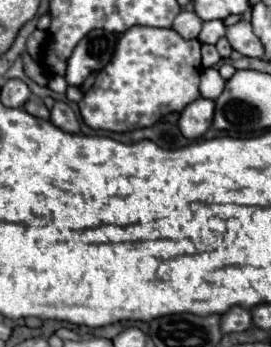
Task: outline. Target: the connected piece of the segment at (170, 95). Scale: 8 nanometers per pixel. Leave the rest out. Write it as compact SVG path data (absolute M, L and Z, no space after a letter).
M132 27L122 33L114 59L98 73L96 83L78 103L82 121L96 131L112 133L150 127L160 117L180 113L188 103L200 97L200 73L202 59L198 39L178 37L174 29Z

